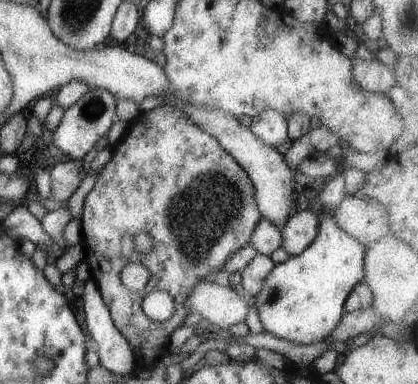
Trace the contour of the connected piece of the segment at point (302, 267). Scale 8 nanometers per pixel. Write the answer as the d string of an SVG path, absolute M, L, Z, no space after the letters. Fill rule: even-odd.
M326 210L326 213L328 215L319 220L317 235L312 242L297 255L290 255L282 263L274 264L262 281L260 290L254 296L256 299L254 307L264 333L273 334L275 337L299 345L323 340L324 337L330 335L330 331L344 314L343 304L348 293L356 283L362 281L365 246L335 223L330 210Z

